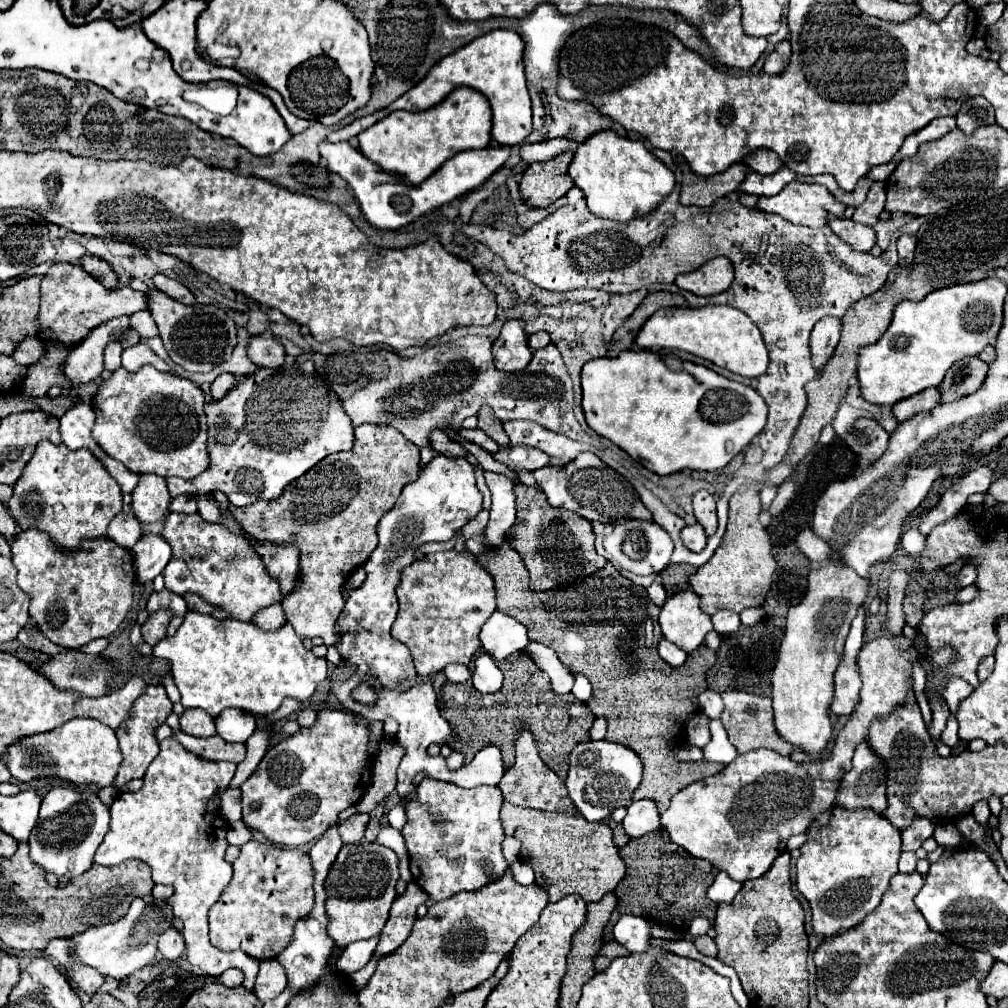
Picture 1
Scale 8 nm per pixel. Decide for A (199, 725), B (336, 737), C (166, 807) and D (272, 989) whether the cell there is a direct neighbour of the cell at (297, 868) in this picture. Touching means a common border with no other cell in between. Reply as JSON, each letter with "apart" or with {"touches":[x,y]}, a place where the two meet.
{"A":"apart","B":{"touches":[282,846]},"C":{"touches":[208,925]},"D":{"touches":[267,959]}}

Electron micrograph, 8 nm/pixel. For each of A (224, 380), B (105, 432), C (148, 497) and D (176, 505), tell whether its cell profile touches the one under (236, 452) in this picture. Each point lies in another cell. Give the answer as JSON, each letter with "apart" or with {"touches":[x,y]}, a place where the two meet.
{"A":{"touches":[228,391]},"B":{"touches":[206,450]},"C":{"touches":[168,488]},"D":{"touches":[183,493]}}

